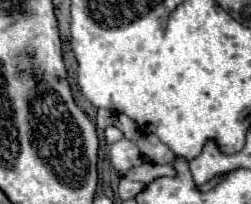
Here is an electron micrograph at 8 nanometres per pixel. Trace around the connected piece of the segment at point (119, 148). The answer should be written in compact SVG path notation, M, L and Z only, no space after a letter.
M122 139L118 143L114 143L110 147L110 155L112 155L112 165L116 171L126 173L130 167L134 165L142 165L144 157L138 151L138 145L130 139Z

